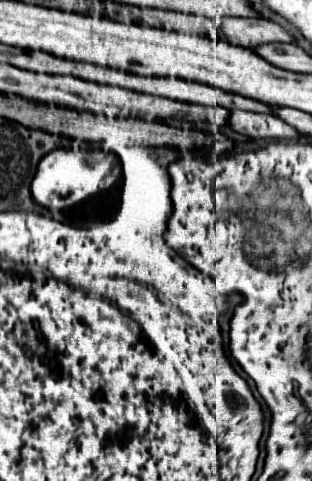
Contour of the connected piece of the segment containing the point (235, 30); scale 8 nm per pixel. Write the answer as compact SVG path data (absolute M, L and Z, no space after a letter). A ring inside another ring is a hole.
M225 17L220 24L220 30L227 42L245 48L255 48L267 42L295 42L291 32L271 20L261 18Z

